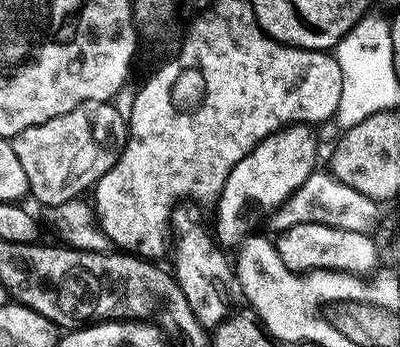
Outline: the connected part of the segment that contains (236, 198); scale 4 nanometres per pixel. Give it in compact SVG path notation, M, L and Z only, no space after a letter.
M305 123L287 125L284 129L279 129L276 133L272 133L270 137L262 139L247 156L239 159L239 163L235 163L231 175L227 175L227 183L223 183L221 196L215 202L215 208L217 208L215 237L222 246L240 246L242 240L250 236L252 229L249 228L261 216L262 220L266 216L267 211L276 209L277 206L286 201L315 172L316 165L313 164L317 161L317 145L313 142L313 133L309 129L312 128Z

